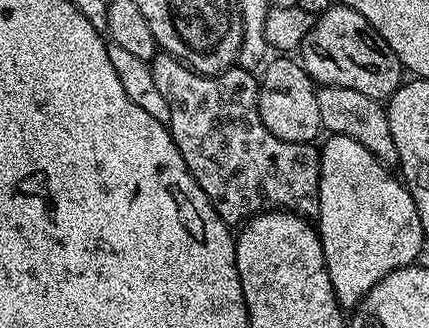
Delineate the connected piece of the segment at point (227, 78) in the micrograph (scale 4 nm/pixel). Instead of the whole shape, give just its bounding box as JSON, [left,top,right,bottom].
[150,53,321,225]

